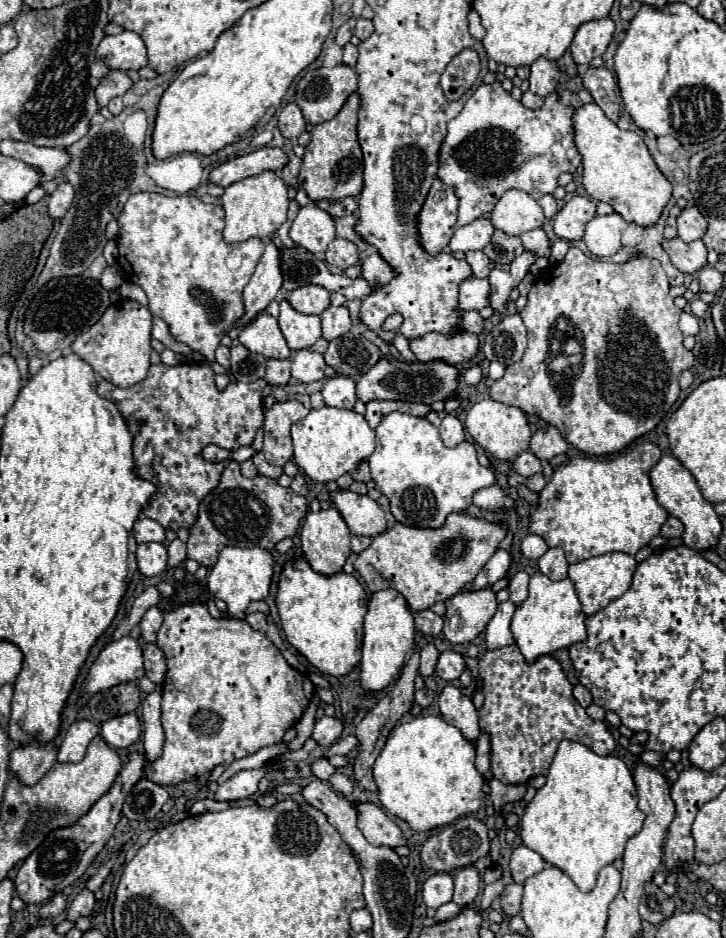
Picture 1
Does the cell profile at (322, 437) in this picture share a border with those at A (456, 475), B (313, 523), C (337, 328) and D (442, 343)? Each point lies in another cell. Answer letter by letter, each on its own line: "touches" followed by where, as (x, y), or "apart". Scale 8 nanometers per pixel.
A: touches (374, 445)
B: apart
C: apart
D: apart

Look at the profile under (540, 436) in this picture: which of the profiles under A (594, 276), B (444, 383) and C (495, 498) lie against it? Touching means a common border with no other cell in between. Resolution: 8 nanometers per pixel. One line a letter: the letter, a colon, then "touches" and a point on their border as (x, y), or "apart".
A: touches (560, 433)
B: apart
C: apart

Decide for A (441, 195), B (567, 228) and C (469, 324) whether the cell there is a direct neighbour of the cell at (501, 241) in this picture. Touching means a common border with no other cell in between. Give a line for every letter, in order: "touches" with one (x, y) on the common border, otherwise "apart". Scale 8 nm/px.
A: apart
B: apart
C: apart

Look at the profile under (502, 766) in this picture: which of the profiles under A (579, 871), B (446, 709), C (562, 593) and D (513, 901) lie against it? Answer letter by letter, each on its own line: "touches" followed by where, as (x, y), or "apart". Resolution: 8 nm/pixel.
A: touches (581, 744)
B: touches (478, 719)
C: touches (525, 657)
D: apart

